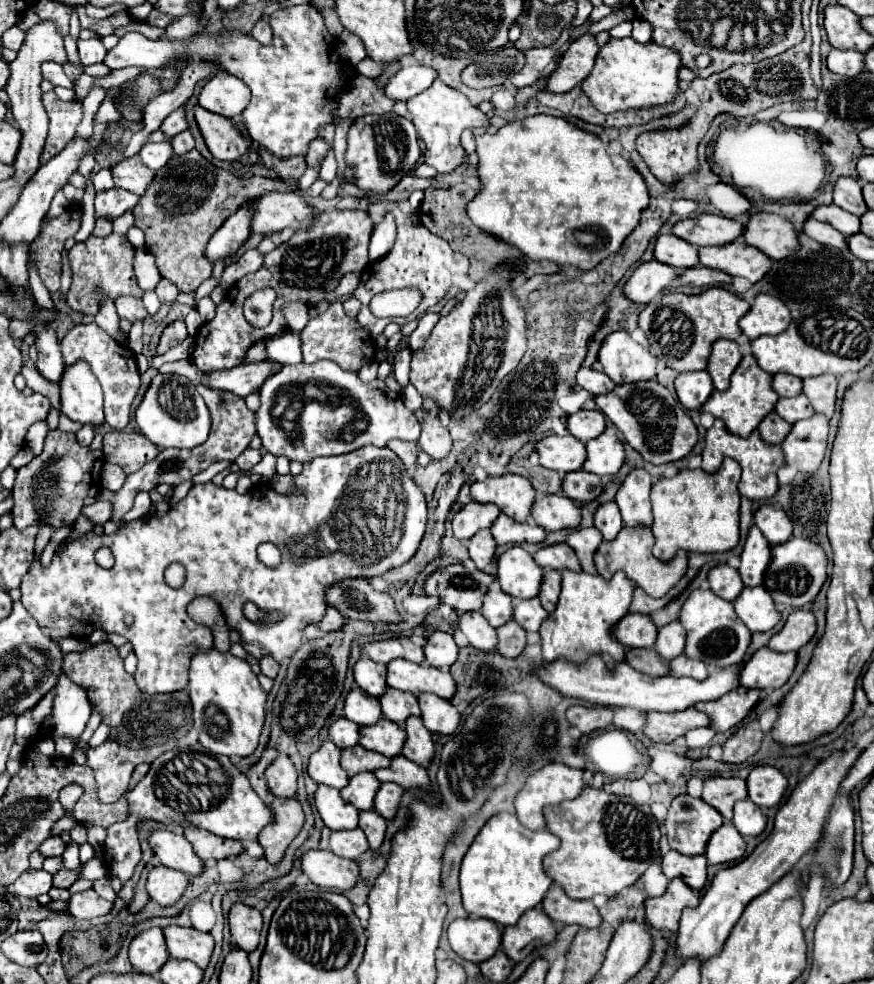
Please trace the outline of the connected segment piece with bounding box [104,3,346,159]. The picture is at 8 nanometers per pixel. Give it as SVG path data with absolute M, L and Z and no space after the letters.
M296 5L278 9L268 19L272 27L272 43L260 45L256 39L242 31L230 31L226 35L198 33L184 39L158 39L150 41L142 33L126 33L120 43L106 53L104 63L110 69L122 69L138 65L146 69L160 69L174 63L186 63L198 55L202 61L216 63L220 71L226 71L242 79L250 91L250 105L242 113L242 123L254 143L276 155L278 159L306 157L310 143L318 137L320 127L334 121L334 109L338 107L338 91L344 87L344 61L338 55L338 41L326 31L324 19L312 5Z

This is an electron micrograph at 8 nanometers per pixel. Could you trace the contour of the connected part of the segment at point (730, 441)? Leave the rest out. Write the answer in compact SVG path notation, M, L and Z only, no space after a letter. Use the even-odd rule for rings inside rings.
M716 419L714 425L706 433L706 447L702 453L702 469L706 473L716 473L726 457L738 461L738 465L742 467L742 479L740 479L740 495L742 497L746 497L750 501L764 501L764 499L770 499L778 491L776 473L784 465L782 449L776 445L766 445L760 439L758 431L754 431L748 439L742 439L742 437L730 433L724 427L724 423L720 419Z

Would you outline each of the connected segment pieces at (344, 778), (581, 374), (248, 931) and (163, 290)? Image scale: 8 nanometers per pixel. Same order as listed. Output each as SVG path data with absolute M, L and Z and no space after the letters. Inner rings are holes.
M332 741L322 743L322 747L316 753L312 753L308 775L316 783L328 785L334 789L344 789L350 779L348 773L340 767L340 749Z
M582 367L576 373L576 381L578 381L578 385L582 389L590 391L592 395L606 395L606 393L610 393L616 387L614 381L606 373L598 373L598 371L586 369L586 367Z
M234 903L228 917L232 941L236 947L244 949L246 953L252 953L260 943L260 931L262 931L262 915L258 909Z
M162 279L160 283L158 283L158 287L156 287L156 295L158 295L158 299L164 303L164 301L176 301L176 297L178 297L178 287L174 285L174 283L170 283L170 281L166 281L166 279Z

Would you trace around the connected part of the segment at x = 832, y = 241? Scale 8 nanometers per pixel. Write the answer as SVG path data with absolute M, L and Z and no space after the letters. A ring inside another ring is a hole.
M808 219L804 225L804 233L810 235L814 241L826 245L826 247L836 247L836 249L848 249L848 239L838 233L832 225Z

